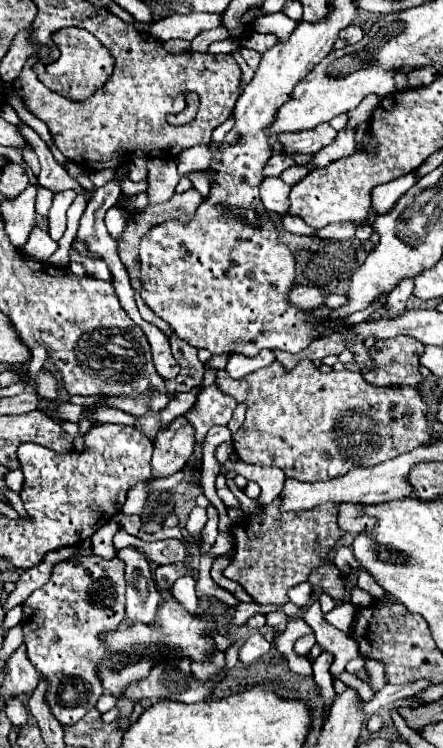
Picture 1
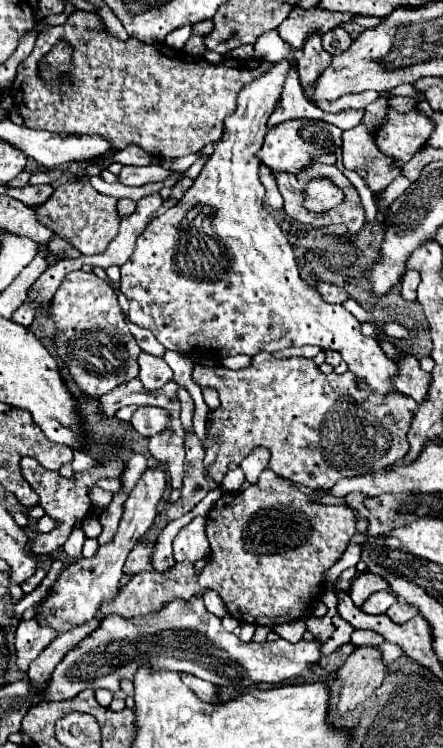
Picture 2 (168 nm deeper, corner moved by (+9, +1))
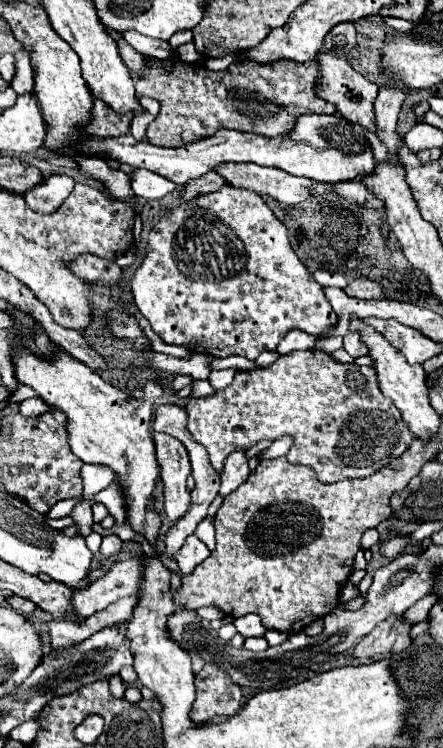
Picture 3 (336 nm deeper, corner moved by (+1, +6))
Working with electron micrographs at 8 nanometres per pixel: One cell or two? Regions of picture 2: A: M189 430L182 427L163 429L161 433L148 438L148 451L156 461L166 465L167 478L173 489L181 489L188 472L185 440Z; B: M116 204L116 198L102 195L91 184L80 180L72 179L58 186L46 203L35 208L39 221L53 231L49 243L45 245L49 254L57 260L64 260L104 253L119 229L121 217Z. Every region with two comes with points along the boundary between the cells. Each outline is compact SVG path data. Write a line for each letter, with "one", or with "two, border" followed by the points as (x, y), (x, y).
A: one
B: two, border (53, 232), (55, 231), (63, 236), (83, 254)

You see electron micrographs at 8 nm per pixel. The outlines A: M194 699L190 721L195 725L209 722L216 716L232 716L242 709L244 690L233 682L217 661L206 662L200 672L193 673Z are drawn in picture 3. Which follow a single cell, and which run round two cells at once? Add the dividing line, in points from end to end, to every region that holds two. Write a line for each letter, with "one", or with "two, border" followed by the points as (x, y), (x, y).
A: one

